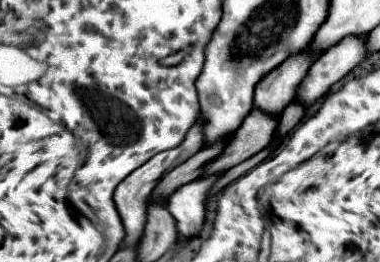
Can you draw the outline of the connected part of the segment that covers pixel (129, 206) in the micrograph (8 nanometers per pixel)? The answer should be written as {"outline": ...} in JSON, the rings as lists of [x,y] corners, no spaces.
{"outline":[[[199,118],[199,120],[191,126],[191,130],[187,132],[185,140],[183,140],[179,146],[155,154],[151,160],[147,160],[143,166],[139,166],[139,170],[131,172],[129,178],[125,178],[125,180],[117,186],[113,198],[115,198],[117,210],[119,210],[119,214],[121,214],[123,226],[125,226],[125,230],[127,230],[127,238],[125,238],[125,242],[123,242],[123,246],[127,246],[127,242],[135,242],[135,238],[139,238],[139,236],[143,234],[145,216],[147,216],[147,198],[151,196],[151,192],[153,192],[153,188],[159,184],[159,180],[161,180],[167,172],[171,172],[173,168],[177,168],[181,162],[185,162],[187,158],[191,158],[195,152],[199,152],[201,146],[205,144],[203,126],[205,126],[205,122],[203,122],[203,118]]]}

